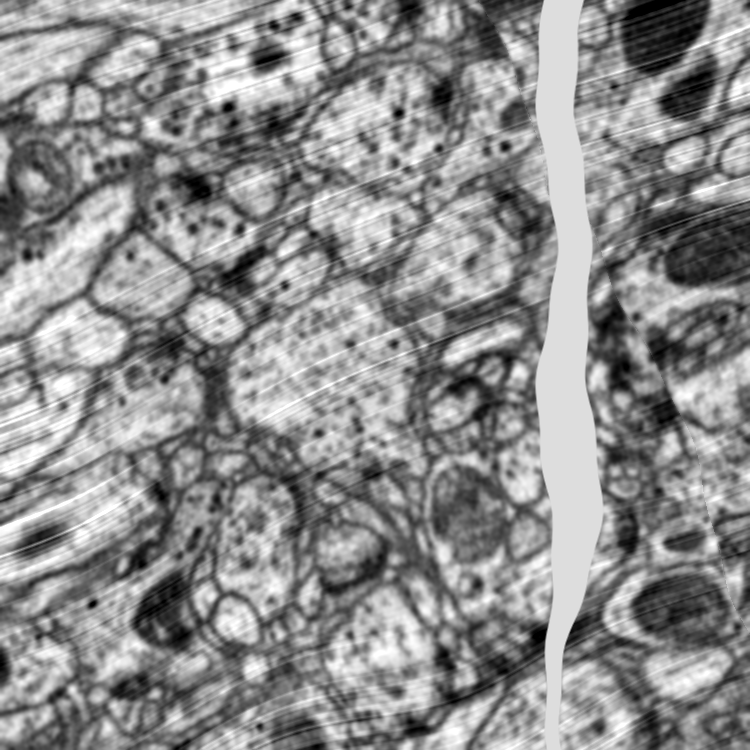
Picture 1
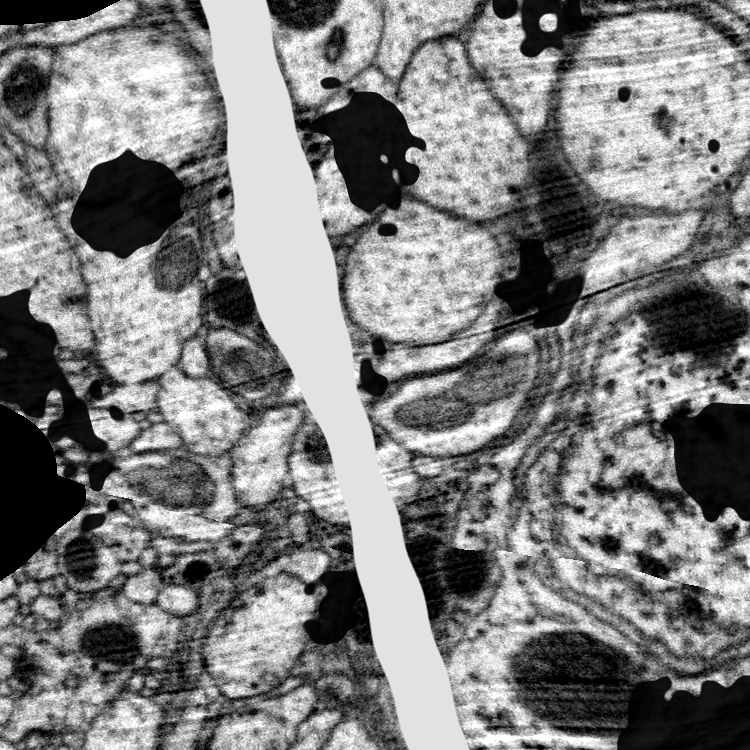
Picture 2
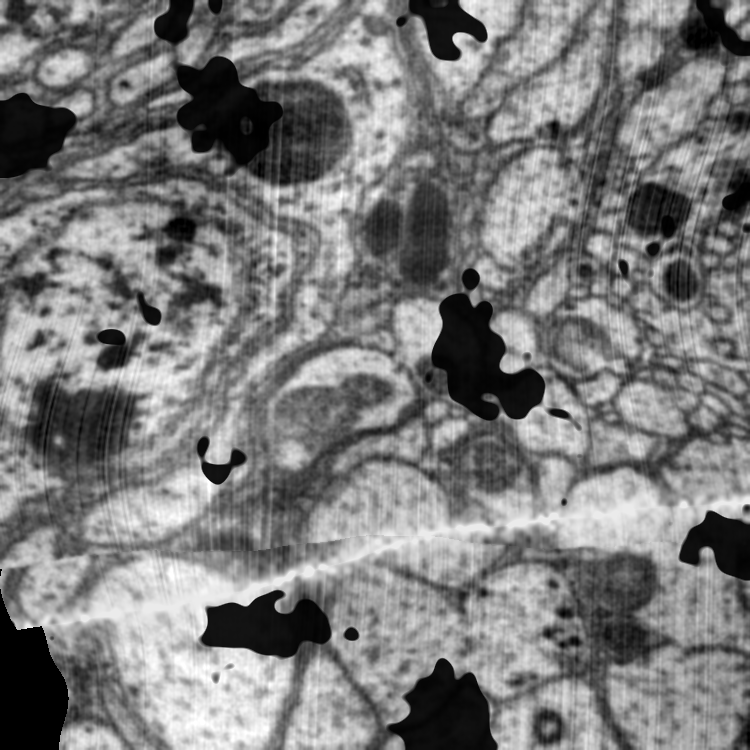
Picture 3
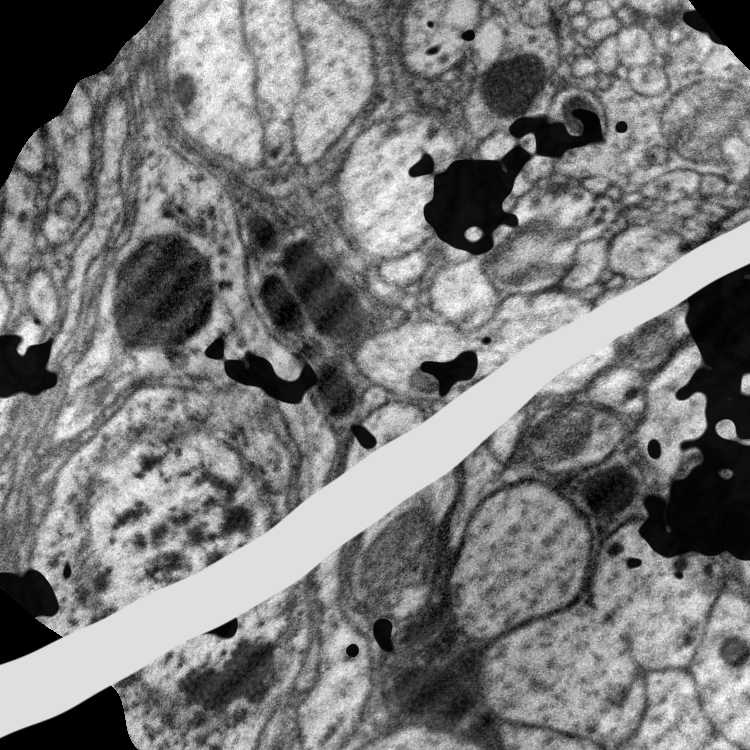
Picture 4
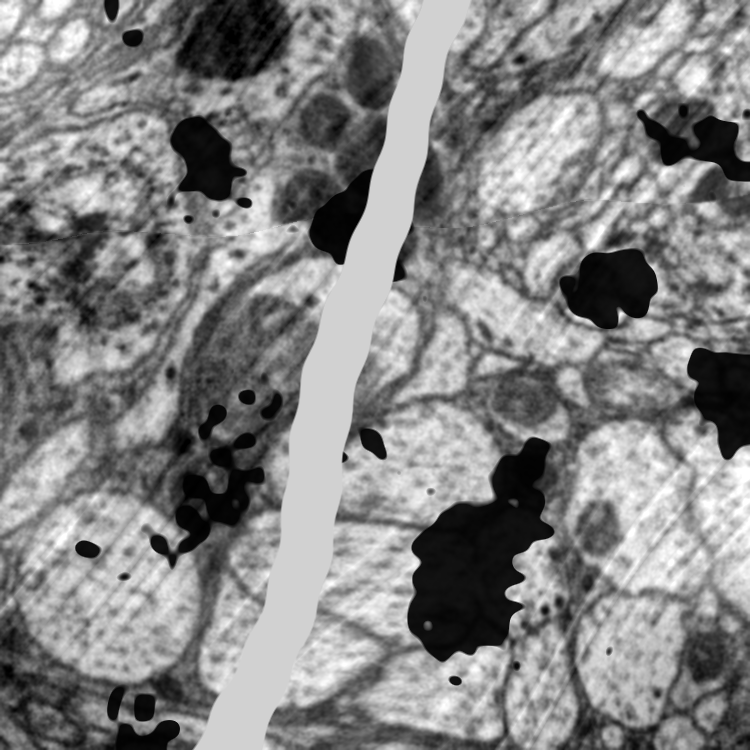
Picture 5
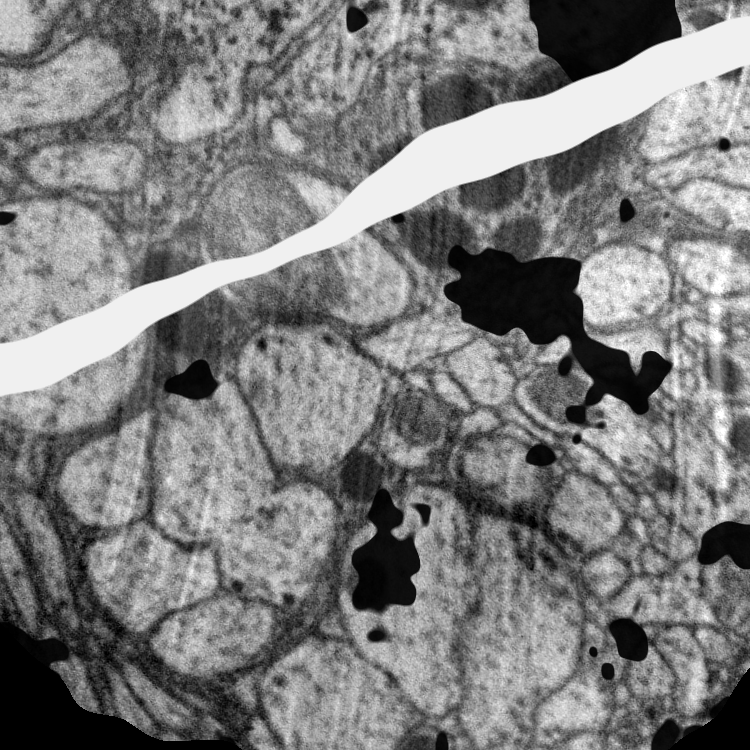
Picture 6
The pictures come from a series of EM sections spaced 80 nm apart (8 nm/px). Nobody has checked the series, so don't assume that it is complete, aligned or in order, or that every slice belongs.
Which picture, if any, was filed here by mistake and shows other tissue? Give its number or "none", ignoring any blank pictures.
1

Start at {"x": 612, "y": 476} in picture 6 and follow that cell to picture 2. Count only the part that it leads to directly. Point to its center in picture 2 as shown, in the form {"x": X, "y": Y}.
{"x": 159, "y": 436}

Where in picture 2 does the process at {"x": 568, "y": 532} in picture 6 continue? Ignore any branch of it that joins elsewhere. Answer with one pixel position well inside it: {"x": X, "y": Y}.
{"x": 101, "y": 429}

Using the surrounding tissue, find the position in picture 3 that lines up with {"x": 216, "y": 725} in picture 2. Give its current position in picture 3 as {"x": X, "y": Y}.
{"x": 578, "y": 120}

